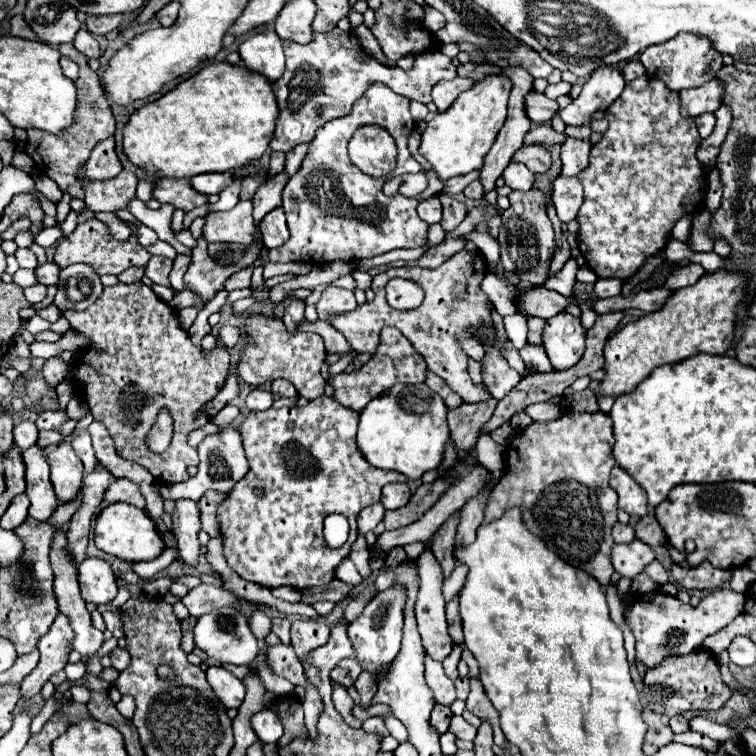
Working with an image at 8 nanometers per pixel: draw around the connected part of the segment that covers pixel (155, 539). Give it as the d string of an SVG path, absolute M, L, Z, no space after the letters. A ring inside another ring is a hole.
M112 503L104 507L96 517L94 527L94 541L96 547L104 553L110 553L122 561L138 563L138 561L152 561L164 551L164 543L158 535L156 525L146 515L146 511L132 507L130 503Z

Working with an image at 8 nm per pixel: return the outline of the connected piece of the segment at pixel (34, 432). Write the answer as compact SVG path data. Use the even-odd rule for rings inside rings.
M22 421L14 425L14 443L24 451L38 441L38 429L32 421Z

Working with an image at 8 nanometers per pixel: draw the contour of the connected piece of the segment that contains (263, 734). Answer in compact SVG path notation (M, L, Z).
M262 709L252 717L252 729L264 743L276 743L282 735L282 723L272 709Z

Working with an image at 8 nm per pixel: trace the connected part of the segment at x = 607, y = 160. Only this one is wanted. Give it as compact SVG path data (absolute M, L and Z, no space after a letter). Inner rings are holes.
M638 77L630 83L626 83L622 95L608 107L608 121L610 121L610 127L603 134L602 139L596 145L594 145L590 151L590 163L584 171L578 173L578 179L584 187L584 203L580 207L580 213L578 213L578 223L580 223L580 231L578 231L578 249L582 253L582 257L586 259L586 263L592 267L592 271L598 275L598 277L616 277L616 279L628 279L632 275L636 275L636 271L644 265L644 261L652 255L658 255L660 251L666 249L666 243L668 243L668 237L670 237L670 231L674 227L674 223L686 215L692 215L692 213L698 213L700 207L704 209L704 201L706 201L706 167L698 161L696 157L696 151L700 147L700 135L696 131L696 123L692 119L684 119L680 115L680 95L678 91L672 91L668 87L664 87L664 83L660 83L658 79L650 79L650 77Z

